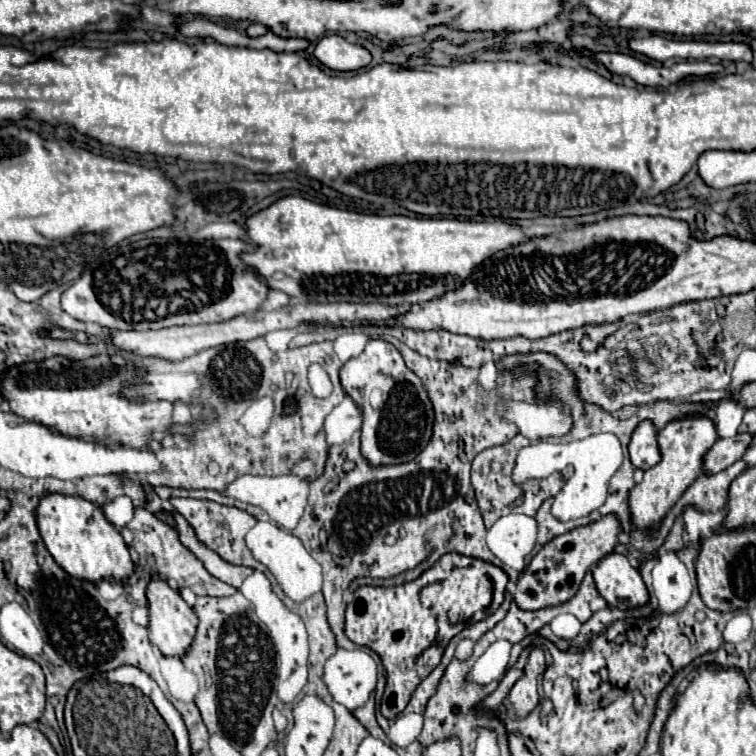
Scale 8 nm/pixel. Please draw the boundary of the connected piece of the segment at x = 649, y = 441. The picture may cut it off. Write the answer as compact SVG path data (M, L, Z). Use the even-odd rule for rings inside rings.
M650 420L640 422L640 426L634 430L630 440L630 460L636 468L648 470L658 460L662 460L662 454L658 452L658 430Z

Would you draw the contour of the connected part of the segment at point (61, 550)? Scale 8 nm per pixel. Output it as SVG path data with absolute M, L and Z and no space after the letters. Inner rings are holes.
M44 496L36 506L36 524L48 552L70 576L78 580L98 582L114 578L116 582L122 582L134 572L134 562L120 532L106 520L106 516L102 516L100 506L80 496Z

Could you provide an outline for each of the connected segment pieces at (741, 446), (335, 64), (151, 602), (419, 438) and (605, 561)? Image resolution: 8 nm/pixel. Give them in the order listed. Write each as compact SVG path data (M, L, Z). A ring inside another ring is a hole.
M746 432L736 434L734 438L720 438L704 458L706 472L714 474L720 470L726 470L730 464L734 464L746 454L750 442L752 442L752 434L746 434Z
M338 34L324 36L316 44L312 54L324 66L328 66L330 70L338 70L338 72L360 70L360 68L366 68L372 62L372 56L364 46L352 44L352 42L348 42L346 38L338 36Z
M160 576L150 578L150 584L146 586L146 598L148 598L148 612L150 612L150 624L148 624L150 642L156 644L160 652L166 656L186 654L198 626L198 618L194 610L182 600L180 592L170 588L170 584L166 584L166 580L162 580Z
M370 340L360 356L342 366L340 382L364 412L362 454L372 466L404 464L424 450L432 436L434 410L420 378L406 368L400 352L390 342Z
M612 552L604 556L592 570L598 594L616 608L636 608L648 604L648 590L640 572L632 568L626 556Z

